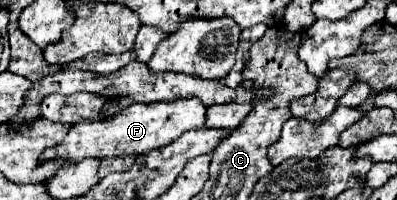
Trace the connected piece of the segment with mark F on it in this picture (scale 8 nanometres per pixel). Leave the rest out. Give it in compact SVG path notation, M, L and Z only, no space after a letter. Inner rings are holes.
M175 99L175 101L163 101L163 103L135 103L127 107L127 111L121 111L119 115L111 117L109 121L101 121L99 117L81 121L73 125L73 129L67 133L63 143L59 143L53 149L47 149L43 159L55 159L63 157L71 163L79 163L85 157L115 157L115 155L143 155L155 147L163 147L167 143L173 143L177 137L181 137L185 131L201 129L205 127L207 119L207 107L199 103L199 99Z

